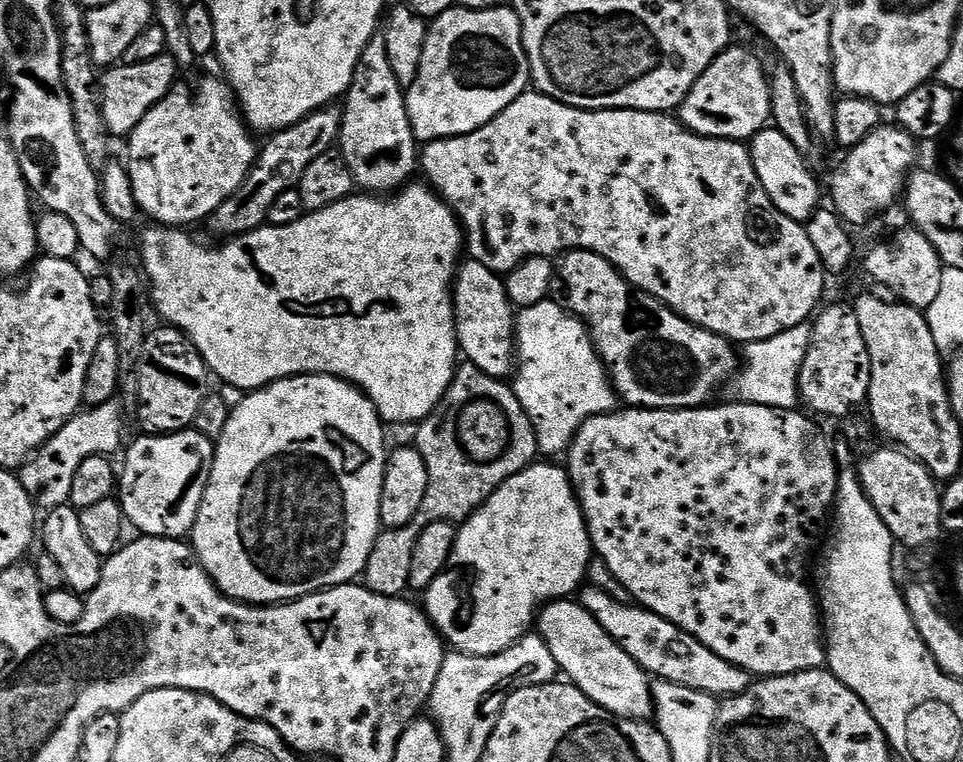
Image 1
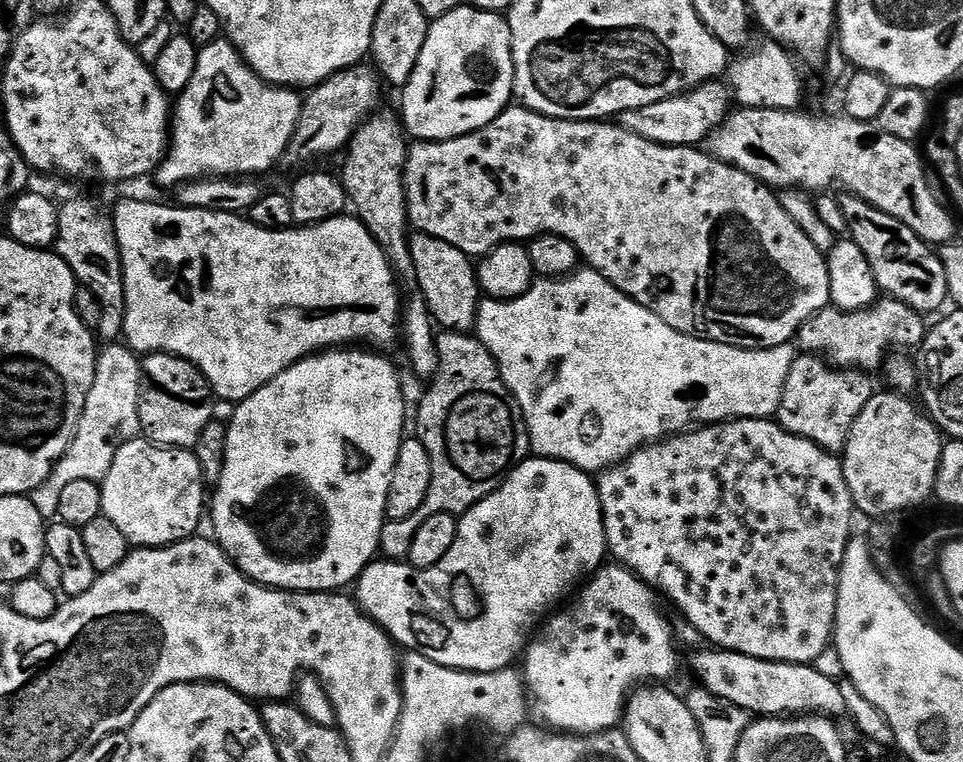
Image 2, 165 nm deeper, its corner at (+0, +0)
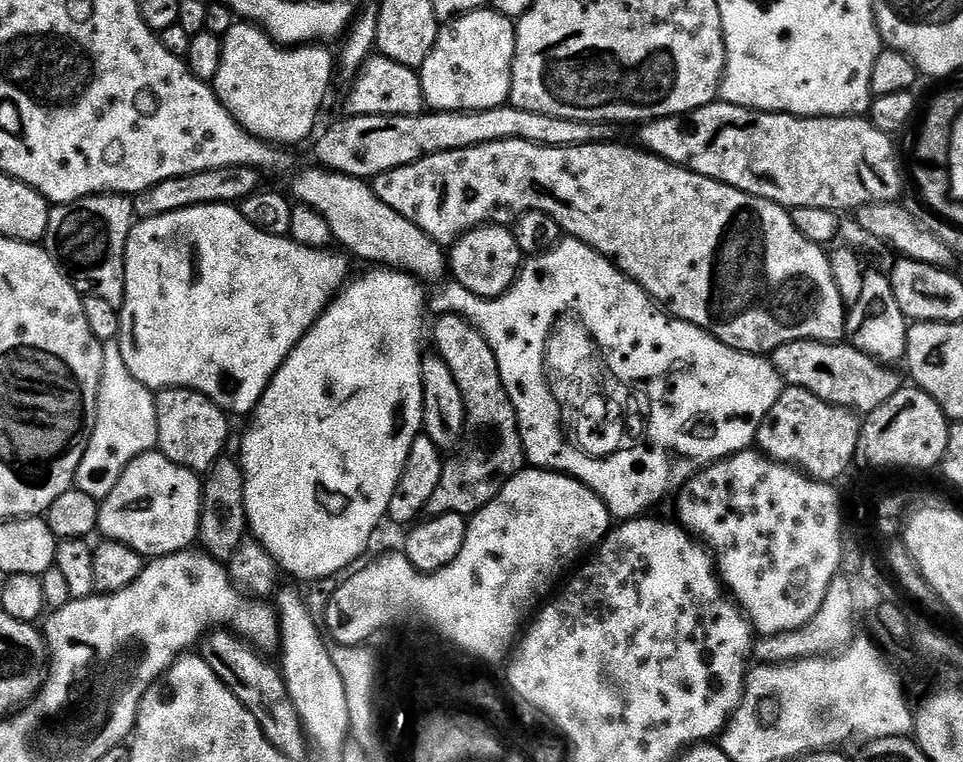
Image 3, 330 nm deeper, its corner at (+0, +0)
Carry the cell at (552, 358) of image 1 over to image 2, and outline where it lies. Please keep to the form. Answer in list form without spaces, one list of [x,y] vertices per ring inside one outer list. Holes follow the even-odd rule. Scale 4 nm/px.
[[[587,266],[563,277],[540,278],[532,285],[532,289],[516,300],[494,300],[484,298],[480,301],[480,313],[476,315],[475,335],[490,350],[490,354],[500,366],[500,377],[504,385],[512,391],[512,397],[524,415],[528,433],[532,439],[532,452],[545,460],[561,460],[580,468],[589,474],[599,474],[605,468],[619,464],[627,456],[633,456],[645,444],[657,443],[669,436],[683,433],[689,426],[707,426],[734,420],[758,420],[772,418],[779,413],[782,390],[786,386],[786,378],[790,374],[790,366],[796,361],[797,349],[791,343],[777,348],[735,348],[729,344],[717,344],[714,340],[702,340],[698,336],[687,336],[674,326],[662,322],[658,314],[654,314],[638,301],[631,300],[625,292],[619,292],[602,274]],[[593,416],[600,425],[596,428],[596,437],[591,440],[584,433],[588,419]]]

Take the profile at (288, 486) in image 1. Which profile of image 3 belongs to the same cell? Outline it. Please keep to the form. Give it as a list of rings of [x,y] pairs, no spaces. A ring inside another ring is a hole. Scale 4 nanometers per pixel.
[[[372,270],[376,272],[368,272],[361,280],[353,279],[337,295],[336,299],[329,304],[326,311],[321,314],[317,320],[316,325],[307,332],[307,334],[300,339],[294,346],[294,350],[286,358],[284,365],[276,371],[272,381],[268,383],[268,389],[262,394],[262,398],[256,404],[256,411],[251,413],[250,420],[252,420],[253,428],[249,430],[244,436],[244,441],[240,444],[240,456],[238,455],[238,463],[244,472],[244,501],[246,502],[246,514],[248,515],[248,526],[251,535],[265,548],[265,550],[275,560],[277,569],[281,573],[289,572],[292,576],[297,576],[300,580],[324,580],[327,576],[336,576],[343,568],[351,569],[356,559],[363,554],[368,548],[368,543],[372,540],[372,535],[376,532],[376,527],[380,524],[380,519],[383,521],[388,515],[388,507],[390,506],[390,498],[394,498],[394,490],[398,486],[398,482],[402,478],[402,470],[406,466],[406,458],[410,454],[410,446],[414,446],[417,436],[421,435],[424,419],[422,418],[422,366],[420,365],[422,359],[422,351],[420,352],[420,331],[424,328],[424,308],[426,312],[426,292],[424,292],[421,285],[418,283],[415,276],[410,276],[406,272],[398,272],[395,270]]]

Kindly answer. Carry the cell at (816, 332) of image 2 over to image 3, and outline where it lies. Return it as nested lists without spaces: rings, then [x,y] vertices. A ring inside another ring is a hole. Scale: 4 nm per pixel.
[[[795,340],[771,353],[772,365],[780,372],[785,385],[810,390],[818,398],[840,408],[851,408],[860,414],[872,412],[902,386],[895,367],[881,363],[848,342],[824,344],[820,340]]]

